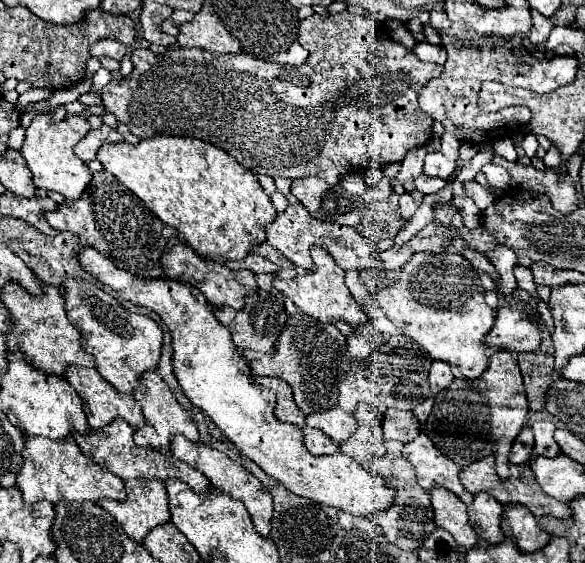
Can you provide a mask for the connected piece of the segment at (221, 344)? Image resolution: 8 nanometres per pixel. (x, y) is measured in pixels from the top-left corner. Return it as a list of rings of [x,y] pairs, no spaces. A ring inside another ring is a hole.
[[[89,246],[81,248],[77,260],[81,260],[81,268],[85,268],[87,274],[117,290],[131,304],[145,306],[159,314],[173,336],[173,372],[181,390],[219,426],[219,430],[237,446],[241,456],[253,460],[265,474],[279,480],[293,494],[341,508],[355,516],[371,516],[393,504],[395,494],[379,474],[371,470],[367,472],[361,464],[341,452],[313,456],[303,444],[303,430],[275,418],[275,392],[255,382],[243,354],[233,344],[229,330],[215,318],[213,308],[197,288],[169,278],[149,280],[133,276],[115,268],[109,258]]]

